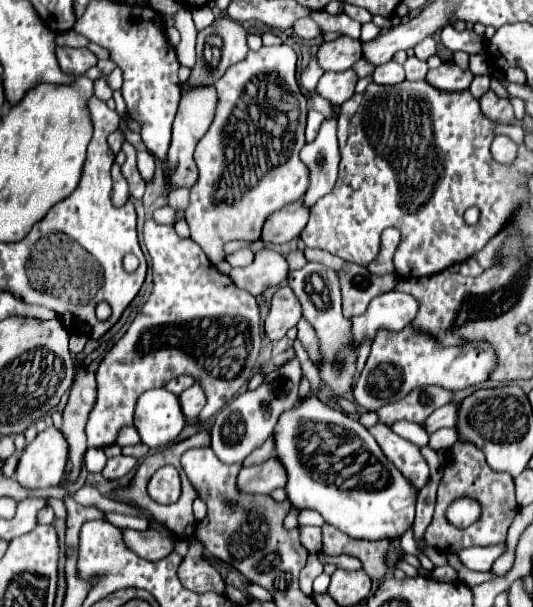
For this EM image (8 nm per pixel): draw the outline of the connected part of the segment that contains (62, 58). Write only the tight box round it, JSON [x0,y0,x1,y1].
[57,45,97,75]

